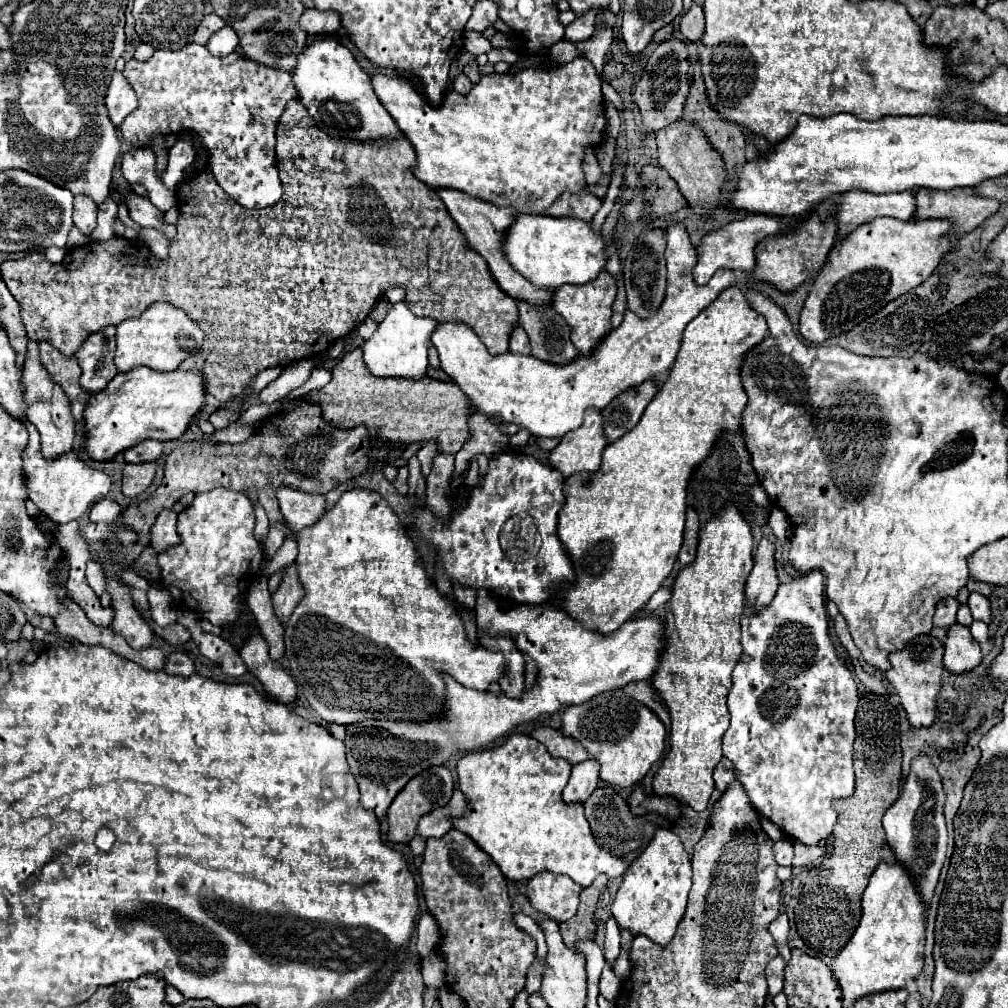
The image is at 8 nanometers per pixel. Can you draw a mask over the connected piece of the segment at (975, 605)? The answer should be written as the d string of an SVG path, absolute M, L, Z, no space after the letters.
M970 592L968 608L972 610L974 620L990 622L990 604L988 604L988 598L986 598L986 596L982 596L982 594L978 594L978 592Z

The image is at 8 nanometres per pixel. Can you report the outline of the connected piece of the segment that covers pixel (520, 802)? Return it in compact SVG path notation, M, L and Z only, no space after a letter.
M512 734L492 750L462 756L458 760L458 782L462 782L460 788L466 798L470 798L470 810L468 814L456 818L454 828L468 834L486 854L490 854L502 874L510 880L530 880L534 874L550 870L554 874L566 874L586 888L598 874L606 874L610 880L622 876L628 864L596 846L590 826L584 818L582 802L566 804L562 800L562 790L568 782L570 768L570 762L550 756L544 744L526 734Z

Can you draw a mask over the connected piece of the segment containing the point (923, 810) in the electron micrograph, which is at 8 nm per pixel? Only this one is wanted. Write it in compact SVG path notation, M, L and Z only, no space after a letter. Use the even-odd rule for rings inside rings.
M920 752L912 760L910 774L908 774L908 778L904 778L898 798L886 810L884 820L882 820L888 844L896 852L896 858L900 862L904 862L908 866L908 870L914 874L914 878L918 880L918 888L920 888L926 904L930 904L930 898L934 894L934 888L936 888L936 882L940 876L940 868L946 858L948 834L946 834L946 824L944 824L944 800L946 800L946 794L942 788L940 774L938 774L936 766L932 764L930 756ZM926 788L934 796L934 802L928 802L928 806L924 806L924 800L928 798Z

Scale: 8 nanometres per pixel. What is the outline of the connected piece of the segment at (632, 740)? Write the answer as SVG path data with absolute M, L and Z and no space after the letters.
M614 690L598 694L592 702L568 706L562 714L562 732L576 738L588 754L600 762L602 782L618 788L632 788L662 756L666 728L648 706L626 696L622 690Z

